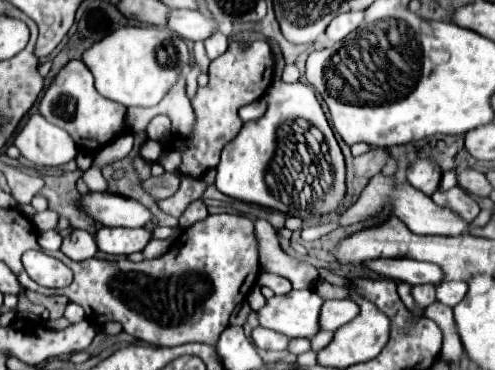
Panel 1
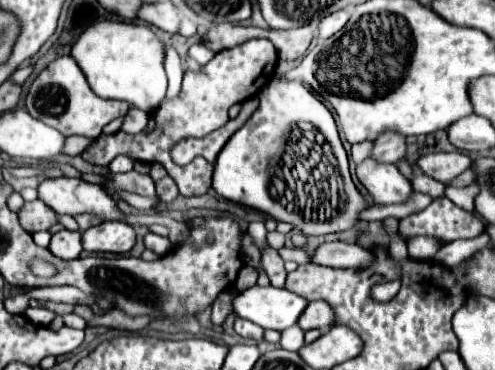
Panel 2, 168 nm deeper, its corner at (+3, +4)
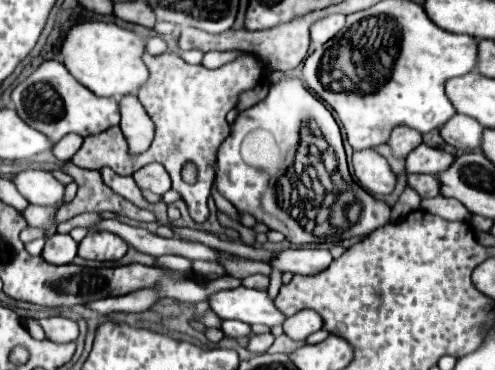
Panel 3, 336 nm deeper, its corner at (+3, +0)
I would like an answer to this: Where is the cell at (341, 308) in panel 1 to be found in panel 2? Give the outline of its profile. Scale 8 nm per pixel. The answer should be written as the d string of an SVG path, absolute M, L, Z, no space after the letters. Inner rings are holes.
M316 300L316 302L310 302L306 308L304 308L304 314L300 316L300 322L296 322L304 332L306 330L312 330L312 328L318 328L318 330L328 330L330 324L334 320L334 312L332 308L322 302L322 300Z

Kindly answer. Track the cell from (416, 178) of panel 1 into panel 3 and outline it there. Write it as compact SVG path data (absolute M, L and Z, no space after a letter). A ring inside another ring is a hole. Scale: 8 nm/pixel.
M444 196L422 200L420 208L432 214L442 214L446 220L450 221L468 222L472 216L468 208L464 208L464 204L460 204L456 198L444 198Z

